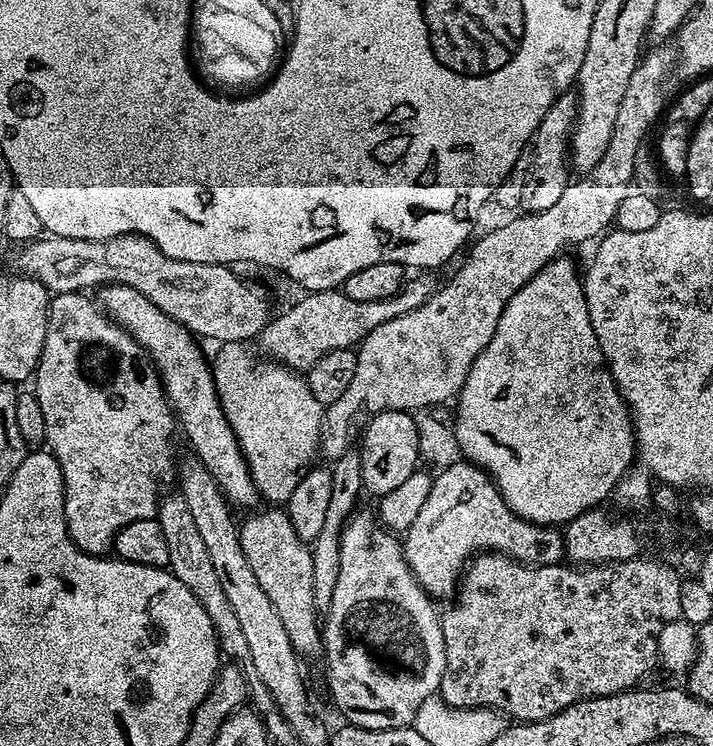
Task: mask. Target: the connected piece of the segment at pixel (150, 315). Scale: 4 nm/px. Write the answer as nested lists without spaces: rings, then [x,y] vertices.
[[[108,283],[98,293],[98,303],[104,313],[124,331],[129,332],[135,338],[136,345],[146,353],[147,359],[148,356],[152,359],[151,367],[164,385],[164,394],[172,405],[175,419],[188,435],[188,444],[192,447],[189,449],[204,463],[206,470],[210,470],[214,482],[224,491],[229,505],[236,510],[255,509],[256,500],[258,501],[256,483],[240,449],[238,438],[222,410],[212,369],[209,361],[204,361],[203,350],[196,345],[197,337],[130,286]]]

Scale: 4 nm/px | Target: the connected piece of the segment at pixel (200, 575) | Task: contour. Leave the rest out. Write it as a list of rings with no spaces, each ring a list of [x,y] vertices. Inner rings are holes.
[[[173,494],[165,495],[158,504],[158,519],[162,526],[162,534],[166,534],[166,546],[170,549],[168,568],[202,602],[202,610],[210,614],[210,622],[216,630],[216,638],[220,651],[229,661],[248,662],[250,661],[250,646],[246,646],[246,638],[242,635],[242,626],[238,617],[234,615],[234,606],[226,599],[226,593],[222,590],[222,582],[218,578],[214,565],[210,562],[210,554],[206,551],[201,536],[198,534],[198,525],[186,506],[183,496]]]

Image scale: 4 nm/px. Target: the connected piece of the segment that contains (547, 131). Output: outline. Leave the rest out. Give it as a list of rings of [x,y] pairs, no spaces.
[[[561,94],[556,97],[552,107],[542,118],[542,122],[538,126],[536,135],[531,141],[531,148],[534,150],[534,166],[530,178],[526,182],[526,190],[522,193],[522,202],[520,208],[525,213],[541,212],[542,210],[550,210],[550,206],[554,206],[554,202],[558,202],[558,198],[562,198],[562,194],[568,188],[570,183],[570,137],[572,134],[572,121],[576,118],[576,106],[578,100],[575,95]]]

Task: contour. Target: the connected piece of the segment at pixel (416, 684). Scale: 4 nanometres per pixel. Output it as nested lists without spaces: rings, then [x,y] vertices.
[[[363,510],[357,511],[344,527],[340,537],[340,569],[338,570],[338,586],[334,586],[332,604],[326,609],[326,623],[322,628],[324,637],[323,655],[328,655],[328,688],[332,691],[332,700],[336,708],[345,716],[347,723],[353,728],[366,730],[390,730],[391,728],[407,728],[415,721],[418,706],[426,702],[426,698],[437,695],[440,680],[444,677],[446,666],[446,646],[444,645],[444,625],[441,617],[436,616],[437,605],[433,603],[423,586],[416,581],[416,575],[410,570],[404,558],[403,543],[387,528],[383,527],[375,515],[372,516]]]

